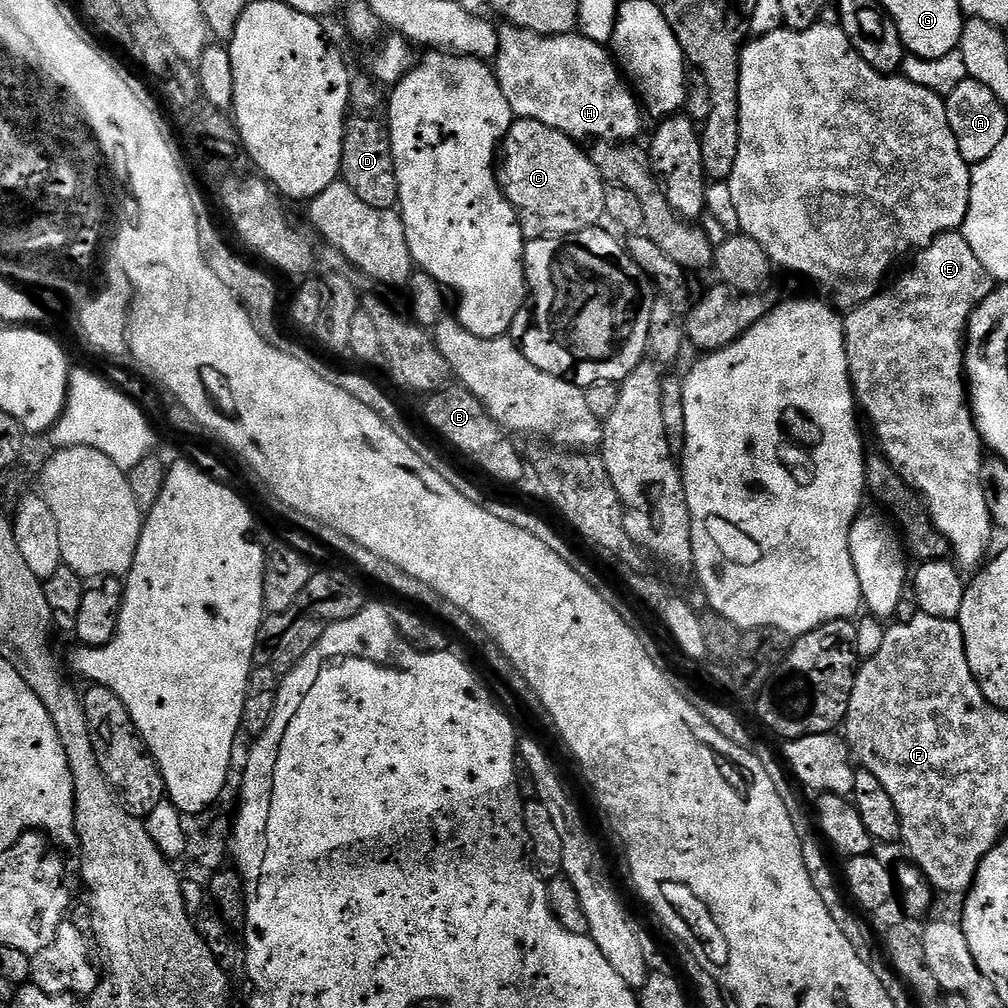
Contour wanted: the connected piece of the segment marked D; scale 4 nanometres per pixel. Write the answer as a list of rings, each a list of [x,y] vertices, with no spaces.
[[[352,116],[345,123],[340,175],[343,183],[348,184],[350,190],[354,190],[358,198],[362,198],[362,202],[375,208],[395,209],[399,205],[400,187],[394,170],[392,140],[381,121]]]

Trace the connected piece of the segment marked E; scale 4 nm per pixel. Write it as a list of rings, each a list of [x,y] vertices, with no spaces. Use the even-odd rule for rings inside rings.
[[[959,231],[942,234],[930,247],[921,248],[919,252],[915,253],[914,260],[916,260],[916,265],[897,284],[889,283],[875,296],[870,297],[866,303],[851,309],[843,317],[848,375],[852,377],[852,391],[859,411],[863,415],[865,412],[872,419],[872,428],[876,431],[876,440],[880,443],[881,448],[879,448],[879,451],[884,459],[912,487],[912,491],[916,493],[928,515],[931,516],[932,525],[948,539],[951,555],[953,557],[956,555],[954,557],[955,563],[961,569],[972,568],[971,570],[976,570],[985,563],[986,557],[989,555],[988,547],[992,544],[994,525],[990,514],[990,506],[986,506],[986,494],[982,490],[982,478],[980,477],[980,471],[986,459],[986,445],[980,438],[980,431],[976,428],[976,417],[972,415],[970,393],[964,370],[964,354],[966,351],[968,320],[972,317],[973,310],[994,290],[994,281],[992,275],[986,270],[986,266],[982,266],[982,262],[978,260],[978,254],[974,254],[974,250],[970,250],[970,242],[966,242],[966,238]]]

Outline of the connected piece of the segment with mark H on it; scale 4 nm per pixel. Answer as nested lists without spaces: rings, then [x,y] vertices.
[[[509,23],[503,27],[499,29],[500,45],[494,57],[494,71],[498,86],[502,86],[502,94],[506,94],[506,102],[510,102],[513,117],[542,122],[542,126],[550,126],[577,142],[632,142],[637,139],[636,135],[644,128],[645,113],[620,65],[605,45],[583,34],[539,36]]]

